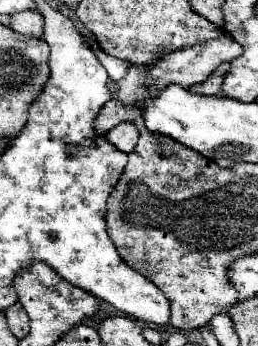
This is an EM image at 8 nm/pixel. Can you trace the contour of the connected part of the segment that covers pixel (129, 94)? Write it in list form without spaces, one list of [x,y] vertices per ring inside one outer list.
[[[228,35],[218,37],[218,39],[210,39],[210,41],[200,43],[200,45],[184,47],[184,49],[174,51],[174,53],[166,53],[154,65],[148,65],[148,67],[132,67],[128,71],[128,75],[120,83],[114,85],[114,99],[118,99],[124,105],[138,105],[138,107],[142,107],[148,97],[154,97],[166,85],[178,83],[180,87],[188,89],[188,87],[204,81],[220,63],[234,61],[240,55],[242,55],[242,45],[236,43],[234,39],[230,39]]]

